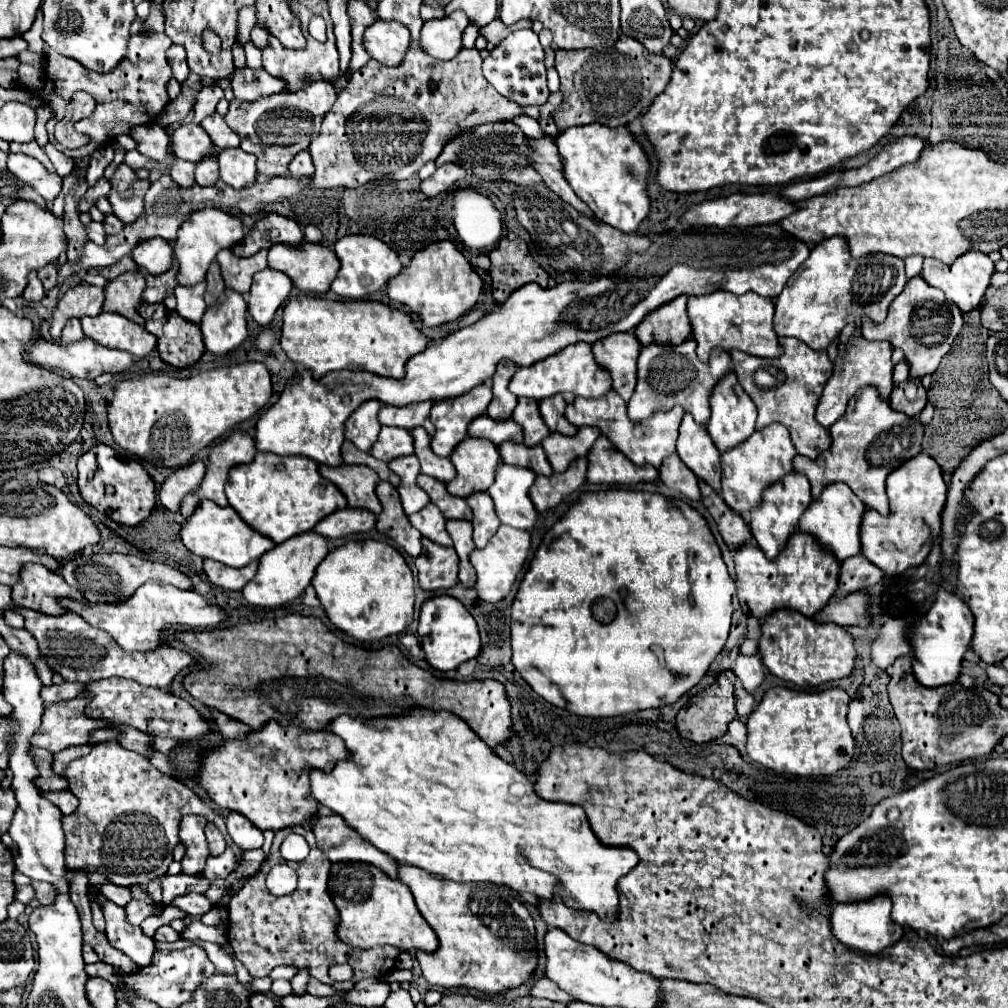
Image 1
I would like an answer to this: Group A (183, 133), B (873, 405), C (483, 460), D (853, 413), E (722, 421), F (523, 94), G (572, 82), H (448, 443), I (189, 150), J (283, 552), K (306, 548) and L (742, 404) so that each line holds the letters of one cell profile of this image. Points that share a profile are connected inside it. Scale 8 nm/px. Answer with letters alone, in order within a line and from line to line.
A I
B D
C
E L
F
G
H
J K

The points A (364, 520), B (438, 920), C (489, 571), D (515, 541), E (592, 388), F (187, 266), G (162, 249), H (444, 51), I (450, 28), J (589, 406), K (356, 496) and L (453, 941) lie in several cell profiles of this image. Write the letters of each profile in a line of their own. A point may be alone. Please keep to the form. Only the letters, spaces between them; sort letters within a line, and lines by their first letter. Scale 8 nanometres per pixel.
A
B L
C D
E
F
G
H I
J
K

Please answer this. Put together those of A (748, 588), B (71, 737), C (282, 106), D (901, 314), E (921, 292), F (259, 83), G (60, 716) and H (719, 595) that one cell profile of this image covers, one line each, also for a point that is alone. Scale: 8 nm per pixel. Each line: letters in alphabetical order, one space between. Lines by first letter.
A
B G
C
D E
F
H

